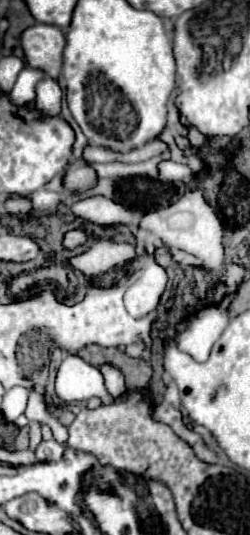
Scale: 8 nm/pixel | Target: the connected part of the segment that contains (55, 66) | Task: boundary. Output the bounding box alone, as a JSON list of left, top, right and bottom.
[21,23,65,79]

